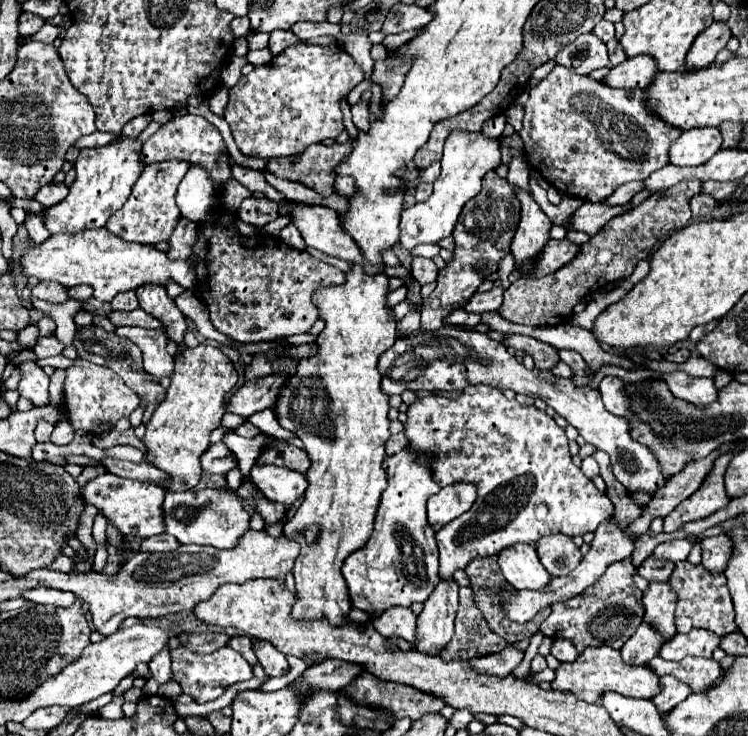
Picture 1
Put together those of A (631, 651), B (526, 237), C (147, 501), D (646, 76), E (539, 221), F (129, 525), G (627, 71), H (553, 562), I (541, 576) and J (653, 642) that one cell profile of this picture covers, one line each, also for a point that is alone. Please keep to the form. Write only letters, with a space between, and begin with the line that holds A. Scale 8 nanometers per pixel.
A J
B E
C F
D G
H
I

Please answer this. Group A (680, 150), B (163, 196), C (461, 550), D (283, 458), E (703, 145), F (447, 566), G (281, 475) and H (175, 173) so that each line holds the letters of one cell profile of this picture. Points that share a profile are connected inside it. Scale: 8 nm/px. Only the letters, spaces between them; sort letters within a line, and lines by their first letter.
A E
B H
C F
D
G

